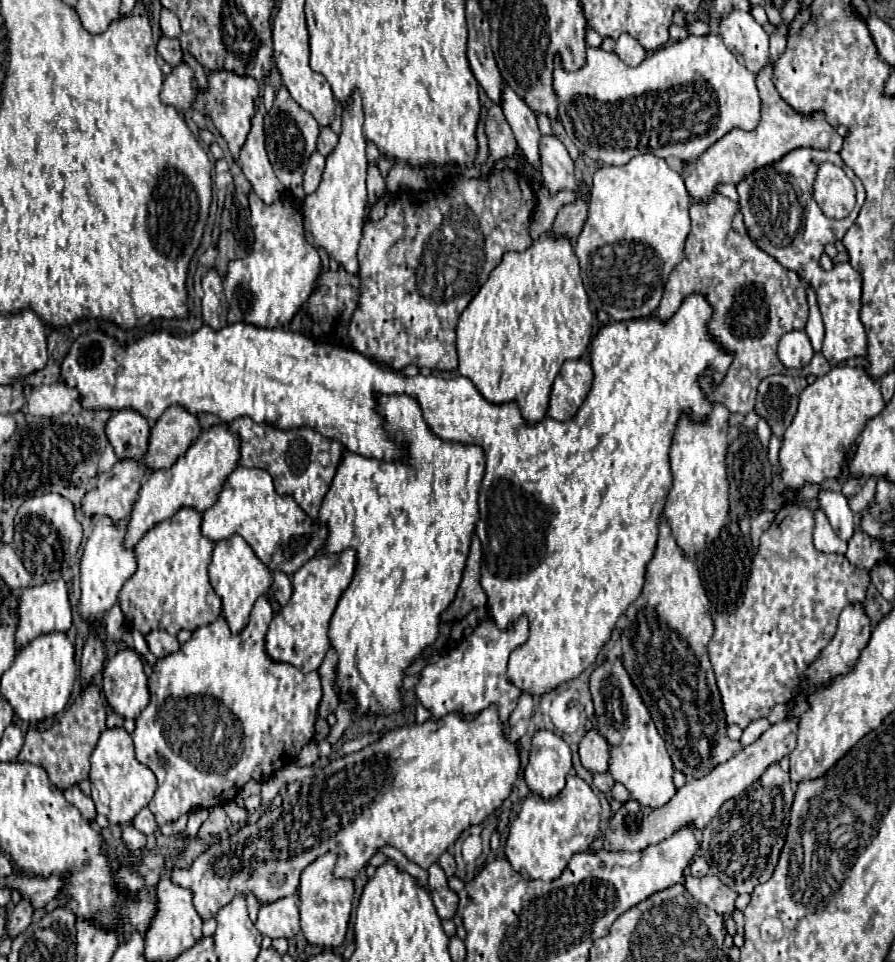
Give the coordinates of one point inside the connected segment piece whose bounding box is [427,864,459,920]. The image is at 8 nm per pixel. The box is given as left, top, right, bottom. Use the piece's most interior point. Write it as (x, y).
(444, 899)

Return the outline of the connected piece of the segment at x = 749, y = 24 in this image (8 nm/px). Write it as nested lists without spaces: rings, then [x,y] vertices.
[[[733,10],[727,14],[719,24],[719,34],[737,62],[753,74],[759,74],[765,66],[771,64],[769,36],[749,12]]]

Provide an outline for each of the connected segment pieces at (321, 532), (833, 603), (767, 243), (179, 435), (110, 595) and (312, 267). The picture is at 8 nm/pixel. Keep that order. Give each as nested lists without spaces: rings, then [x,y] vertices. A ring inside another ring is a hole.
[[[235,468],[217,502],[203,516],[203,534],[213,542],[239,534],[269,566],[269,570],[293,576],[303,564],[315,558],[329,538],[327,524],[309,518],[291,496],[275,492],[269,472],[259,468]]]
[[[787,502],[775,516],[773,524],[769,526],[769,530],[765,530],[761,534],[761,546],[759,546],[759,552],[757,556],[753,558],[753,566],[751,566],[751,576],[749,576],[749,582],[747,582],[747,590],[745,590],[745,596],[743,596],[743,606],[733,612],[733,614],[719,614],[715,618],[715,634],[709,642],[709,658],[711,658],[711,664],[713,664],[713,670],[715,670],[715,678],[717,678],[717,686],[719,686],[719,692],[721,692],[721,698],[723,698],[723,710],[725,710],[725,718],[727,718],[727,724],[739,724],[741,728],[745,728],[749,722],[757,720],[757,718],[765,718],[769,716],[771,708],[777,706],[777,704],[783,704],[787,700],[791,700],[795,694],[797,694],[797,688],[799,688],[799,680],[805,672],[805,668],[821,654],[821,650],[833,640],[835,636],[835,630],[837,630],[837,623],[839,618],[839,612],[847,606],[847,604],[853,604],[853,602],[863,602],[865,600],[865,592],[867,592],[867,586],[869,586],[869,572],[867,570],[861,570],[857,566],[851,566],[849,560],[845,560],[845,556],[841,554],[823,554],[819,552],[815,546],[813,546],[813,510],[807,508],[807,506],[801,506],[801,504],[793,504],[793,502]]]
[[[797,148],[777,160],[777,164],[769,164],[765,168],[757,168],[737,184],[741,214],[745,216],[745,226],[751,240],[771,254],[779,264],[797,272],[803,282],[811,284],[817,292],[817,304],[825,324],[825,340],[823,340],[823,356],[831,366],[837,366],[843,360],[865,356],[867,354],[867,332],[861,324],[861,274],[849,264],[835,264],[833,270],[823,270],[819,266],[819,256],[825,244],[833,244],[835,240],[843,240],[847,228],[855,222],[859,208],[865,202],[865,188],[861,180],[845,166],[839,154],[815,148]],[[831,162],[845,170],[851,182],[857,188],[857,204],[853,212],[843,220],[827,218],[817,202],[813,200],[813,180],[819,164]]]
[[[169,406],[151,428],[147,454],[141,458],[143,464],[151,470],[171,468],[201,434],[201,426],[197,432],[197,424],[197,416],[187,412],[183,406]]]
[[[97,516],[93,518],[93,532],[87,538],[87,544],[83,548],[81,558],[81,602],[79,612],[83,620],[97,624],[107,610],[117,602],[117,594],[123,588],[123,584],[133,576],[137,570],[137,558],[135,550],[125,548],[123,536],[127,532],[129,518],[113,522],[109,516]]]
[[[253,190],[249,192],[251,226],[255,234],[253,250],[243,260],[231,260],[223,280],[231,322],[247,322],[261,328],[287,326],[315,288],[321,272],[319,252],[305,240],[303,216],[291,194],[273,204],[265,204]]]

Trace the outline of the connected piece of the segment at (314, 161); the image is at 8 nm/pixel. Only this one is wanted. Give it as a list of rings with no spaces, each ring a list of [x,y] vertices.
[[[313,152],[313,156],[309,158],[309,164],[307,164],[307,170],[303,174],[303,190],[305,190],[305,194],[313,194],[317,190],[323,168],[325,168],[325,156],[321,156],[319,152]]]

